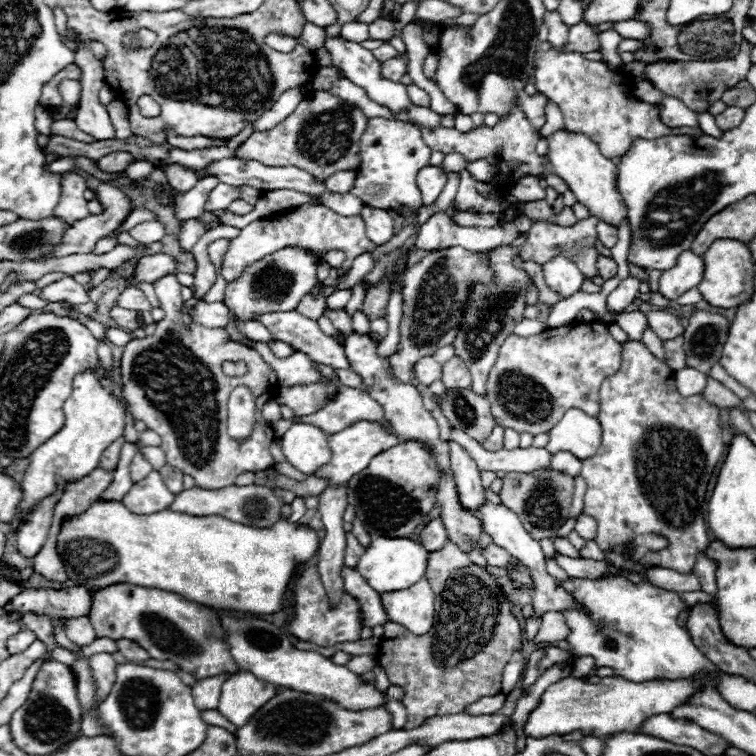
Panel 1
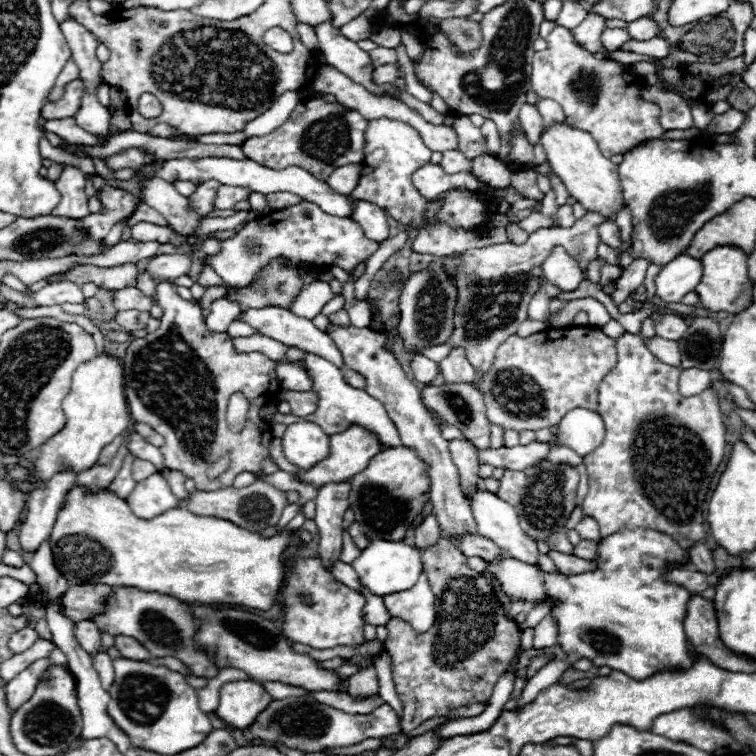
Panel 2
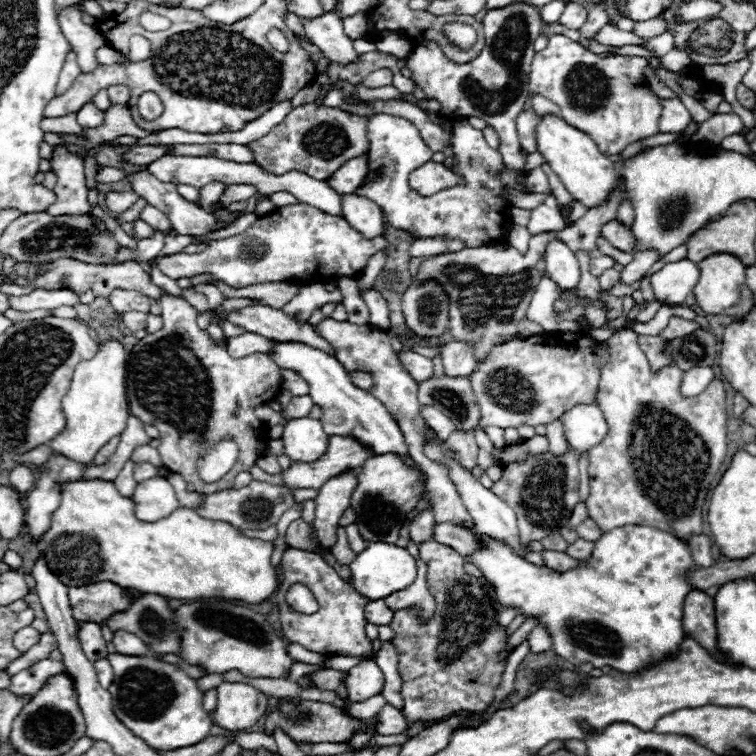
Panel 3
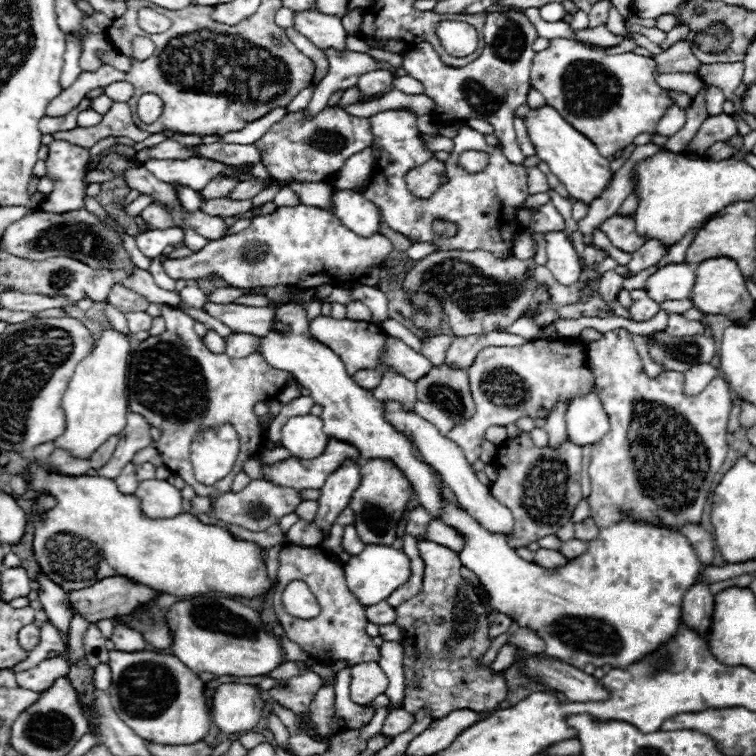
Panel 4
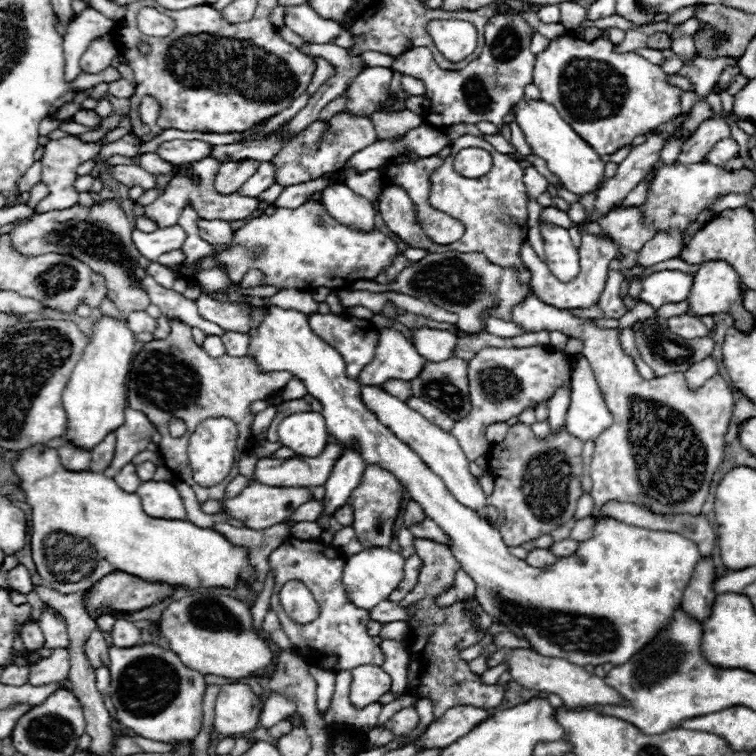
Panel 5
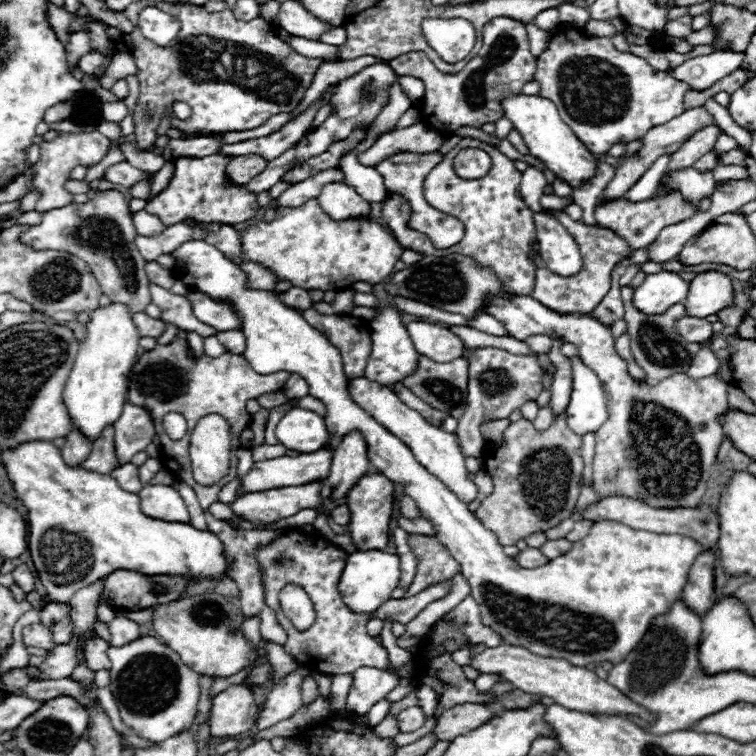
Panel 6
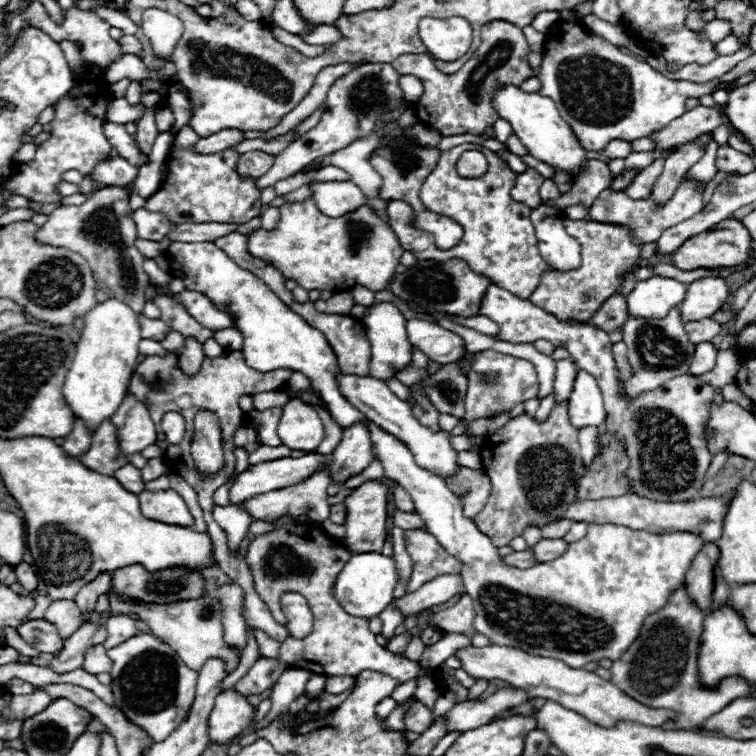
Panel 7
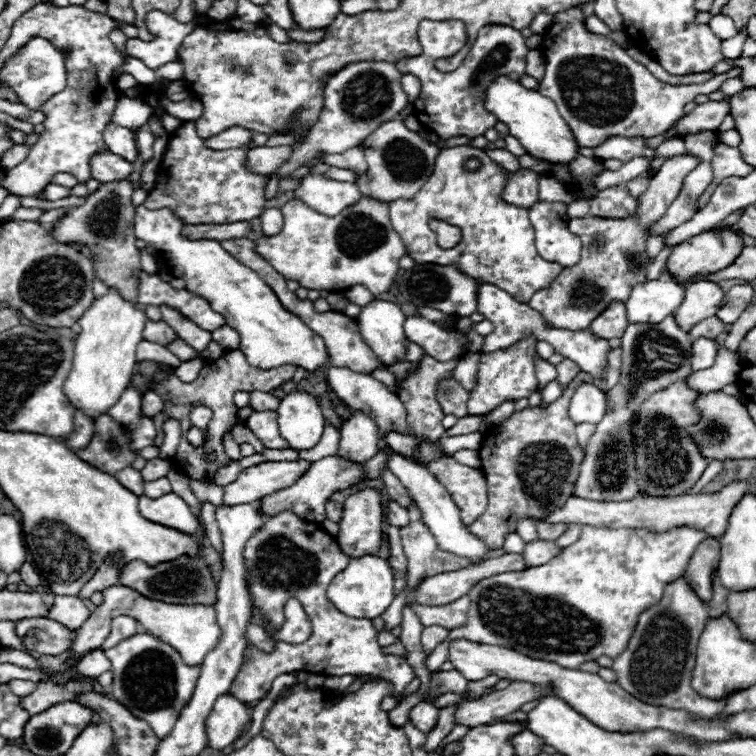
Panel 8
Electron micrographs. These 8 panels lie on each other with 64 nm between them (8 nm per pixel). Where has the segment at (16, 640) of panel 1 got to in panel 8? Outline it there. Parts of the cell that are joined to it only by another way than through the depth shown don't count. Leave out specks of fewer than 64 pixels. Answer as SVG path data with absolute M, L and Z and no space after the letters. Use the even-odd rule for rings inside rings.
M24 618L22 622L16 622L16 634L22 638L24 646L28 650L36 650L46 656L58 656L72 648L72 642L76 640L76 630L64 628L60 622L52 622L50 618Z

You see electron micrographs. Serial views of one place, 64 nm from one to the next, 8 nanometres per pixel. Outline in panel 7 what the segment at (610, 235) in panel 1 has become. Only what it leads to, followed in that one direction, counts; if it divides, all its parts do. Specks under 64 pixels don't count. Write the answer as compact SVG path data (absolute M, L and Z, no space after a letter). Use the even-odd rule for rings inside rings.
M710 138L710 142L704 146L704 154L700 158L700 162L696 166L692 166L692 170L688 170L686 174L686 180L678 186L676 194L672 196L672 200L668 200L668 204L660 210L656 210L654 202L652 200L632 200L626 196L626 192L612 192L610 188L606 188L604 192L600 192L600 196L592 202L590 206L590 218L596 220L596 222L610 222L610 224L628 224L634 232L634 238L638 244L646 244L646 242L656 242L660 238L660 234L688 218L692 218L694 214L698 214L702 208L704 208L704 202L702 202L702 194L704 194L704 188L698 186L696 182L704 182L708 184L714 174L718 172L716 170L716 150L718 150L718 144L714 142L714 138Z

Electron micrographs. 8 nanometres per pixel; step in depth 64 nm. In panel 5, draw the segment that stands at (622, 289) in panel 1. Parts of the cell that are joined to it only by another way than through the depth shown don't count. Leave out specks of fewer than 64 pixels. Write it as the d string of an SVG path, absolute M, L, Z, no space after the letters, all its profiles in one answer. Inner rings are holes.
M670 230L670 232L658 232L652 242L648 242L642 250L640 250L640 258L638 264L640 266L654 266L658 262L676 258L680 254L680 250L684 248L684 234L686 230Z

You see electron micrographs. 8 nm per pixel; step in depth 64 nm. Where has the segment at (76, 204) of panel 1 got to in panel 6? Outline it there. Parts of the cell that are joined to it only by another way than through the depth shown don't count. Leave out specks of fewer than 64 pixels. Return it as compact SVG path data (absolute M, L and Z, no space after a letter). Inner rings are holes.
M98 130L92 132L60 132L58 138L52 142L42 142L40 144L40 158L36 164L30 166L32 170L32 182L30 190L38 192L38 202L36 202L36 212L48 212L52 208L62 208L72 202L72 194L64 190L64 184L68 182L68 174L76 166L94 166L98 164L106 154L108 154L110 140L102 136Z

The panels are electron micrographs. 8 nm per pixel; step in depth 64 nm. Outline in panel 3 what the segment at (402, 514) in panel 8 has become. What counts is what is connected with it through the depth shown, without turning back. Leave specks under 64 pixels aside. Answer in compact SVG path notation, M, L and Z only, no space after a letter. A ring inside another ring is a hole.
M442 522L442 524L434 526L434 540L440 544L446 544L446 546L452 546L462 556L468 556L474 550L478 550L478 536L466 528L454 526L450 522Z

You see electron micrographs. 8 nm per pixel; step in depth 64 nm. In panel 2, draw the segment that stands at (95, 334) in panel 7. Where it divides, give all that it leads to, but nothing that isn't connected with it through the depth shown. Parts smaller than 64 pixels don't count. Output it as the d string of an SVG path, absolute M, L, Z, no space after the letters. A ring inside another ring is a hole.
M98 354L96 358L92 358L92 360L88 360L88 362L84 362L84 364L80 364L78 368L76 368L76 372L74 372L74 378L72 378L72 388L70 388L70 392L68 392L68 396L64 398L64 402L62 402L62 410L64 410L64 414L66 414L66 426L56 434L56 436L52 436L48 442L44 442L40 448L38 448L38 460L34 462L34 472L36 472L36 480L32 482L32 484L36 484L36 482L40 482L40 480L50 480L52 478L52 474L56 474L56 472L60 472L60 470L64 470L66 466L72 466L76 472L82 472L82 470L88 470L88 468L92 468L96 462L98 462L98 456L100 456L100 450L108 444L108 442L112 442L116 436L120 436L120 434L124 434L126 432L126 428L128 428L128 424L130 424L130 410L128 410L128 402L126 402L126 398L124 398L124 368L122 368L122 362L120 362L120 358L116 356L116 354Z

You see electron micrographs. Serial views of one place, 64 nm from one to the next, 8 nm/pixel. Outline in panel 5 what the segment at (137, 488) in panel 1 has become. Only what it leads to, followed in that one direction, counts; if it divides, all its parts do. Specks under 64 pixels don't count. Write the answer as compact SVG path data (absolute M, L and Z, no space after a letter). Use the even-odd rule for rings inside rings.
M142 482L136 494L142 500L142 510L152 518L184 520L186 508L178 490L168 482Z

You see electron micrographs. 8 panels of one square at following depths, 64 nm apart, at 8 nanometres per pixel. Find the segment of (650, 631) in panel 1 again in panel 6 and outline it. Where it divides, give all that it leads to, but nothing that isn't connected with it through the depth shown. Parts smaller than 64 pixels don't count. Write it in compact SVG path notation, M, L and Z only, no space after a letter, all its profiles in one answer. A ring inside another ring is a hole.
M192 240L178 246L176 252L172 254L176 256L172 274L180 278L188 286L188 290L204 292L212 300L228 302L232 308L236 308L236 314L242 318L240 330L244 330L246 334L244 358L254 371L270 374L284 370L302 376L308 382L309 395L322 401L326 406L325 422L333 435L342 438L352 430L360 430L364 434L372 466L378 468L392 482L400 484L402 490L420 506L420 514L432 522L438 542L446 546L448 552L460 562L462 576L470 584L470 596L480 606L482 624L500 634L508 644L522 646L538 656L564 658L576 666L586 666L590 662L600 664L604 660L618 664L642 640L642 636L650 626L650 620L654 616L666 614L672 602L682 596L682 588L688 580L688 570L694 564L696 556L702 552L700 542L680 534L654 534L646 530L632 530L612 520L594 522L592 530L588 532L588 538L574 542L568 554L558 556L544 566L538 568L518 566L512 558L508 558L502 552L502 546L498 544L496 536L490 530L486 530L474 514L468 512L468 506L456 494L452 494L452 490L440 478L436 478L416 462L414 454L400 438L390 434L382 424L378 424L370 414L366 414L358 404L352 402L346 390L346 376L342 370L340 352L320 332L316 332L308 322L304 322L304 318L294 308L284 306L280 298L272 292L248 288L246 272L242 272L232 260L228 260L216 246L208 242Z

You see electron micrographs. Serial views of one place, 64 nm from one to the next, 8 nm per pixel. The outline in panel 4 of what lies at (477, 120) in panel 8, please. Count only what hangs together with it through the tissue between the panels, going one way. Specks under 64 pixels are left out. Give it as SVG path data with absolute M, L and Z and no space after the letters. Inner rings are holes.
M490 12L484 24L484 52L464 68L444 66L428 42L416 44L406 54L402 54L402 68L412 78L424 84L424 94L436 102L432 118L436 122L460 122L480 118L494 126L494 134L504 146L504 156L512 164L522 164L524 154L518 148L514 134L514 110L526 102L530 90L530 66L534 60L532 42L536 40L536 30L530 20L516 12Z

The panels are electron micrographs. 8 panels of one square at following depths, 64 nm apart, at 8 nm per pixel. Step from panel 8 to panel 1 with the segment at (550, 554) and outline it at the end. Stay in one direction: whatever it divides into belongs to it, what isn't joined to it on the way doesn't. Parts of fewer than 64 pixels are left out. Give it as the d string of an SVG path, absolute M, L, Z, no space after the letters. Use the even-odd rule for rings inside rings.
M594 540L584 544L584 548L580 550L580 556L582 558L590 558L590 560L604 560L604 552L598 548L598 544Z

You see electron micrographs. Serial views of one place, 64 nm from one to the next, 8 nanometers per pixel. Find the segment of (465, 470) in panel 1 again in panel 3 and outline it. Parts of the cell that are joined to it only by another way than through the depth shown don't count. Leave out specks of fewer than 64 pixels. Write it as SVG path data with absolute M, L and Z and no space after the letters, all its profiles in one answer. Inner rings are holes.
M456 430L448 436L446 440L448 446L452 446L454 456L460 460L462 466L466 466L466 470L472 470L476 466L476 454L478 454L478 446L474 442L474 434L472 432L464 432L464 430Z

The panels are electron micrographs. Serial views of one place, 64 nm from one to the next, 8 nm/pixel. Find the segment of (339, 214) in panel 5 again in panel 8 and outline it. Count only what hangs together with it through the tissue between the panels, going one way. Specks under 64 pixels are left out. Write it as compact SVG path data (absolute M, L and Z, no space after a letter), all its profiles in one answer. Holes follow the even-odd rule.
M306 174L302 176L300 186L294 190L294 196L316 212L334 216L346 206L358 202L362 194L352 182L336 182L322 174Z

